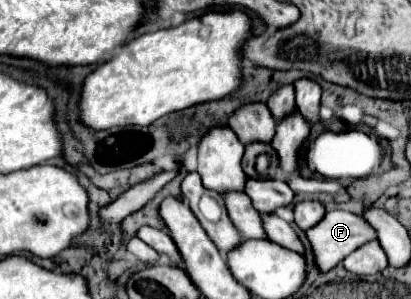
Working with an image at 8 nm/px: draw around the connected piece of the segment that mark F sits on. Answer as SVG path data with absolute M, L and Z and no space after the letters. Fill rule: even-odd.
M345 210L327 212L325 218L307 230L309 244L315 252L315 262L321 270L337 266L345 254L351 254L369 240L377 240L377 230L363 216Z

